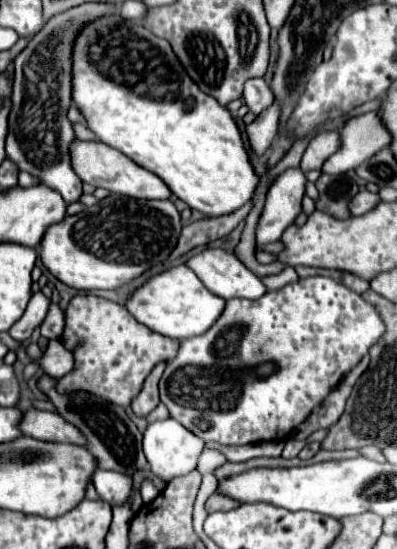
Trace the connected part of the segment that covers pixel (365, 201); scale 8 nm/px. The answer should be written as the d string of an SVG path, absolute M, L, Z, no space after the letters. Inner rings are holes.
M359 190L355 194L355 198L351 200L351 206L349 208L351 208L351 214L353 216L361 216L361 214L369 212L371 208L375 208L379 202L381 202L379 194L373 194L369 190Z

